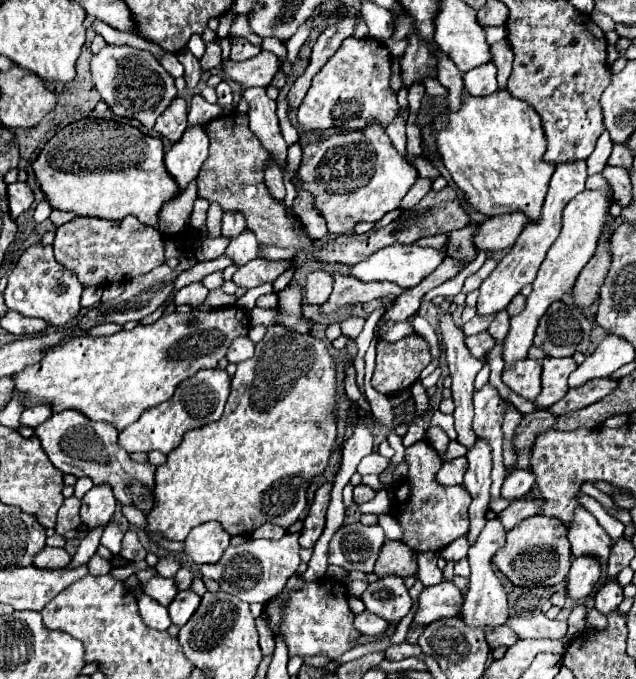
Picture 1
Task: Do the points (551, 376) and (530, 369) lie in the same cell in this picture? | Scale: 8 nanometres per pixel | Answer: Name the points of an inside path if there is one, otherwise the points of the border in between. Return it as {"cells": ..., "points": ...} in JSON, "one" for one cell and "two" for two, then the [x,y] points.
{"cells":"two","points":[[533,401],[540,395],[540,392],[542,391],[541,375],[543,362]]}

